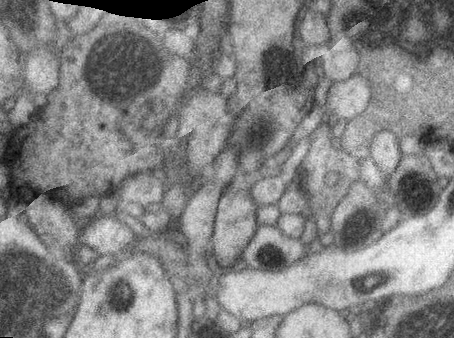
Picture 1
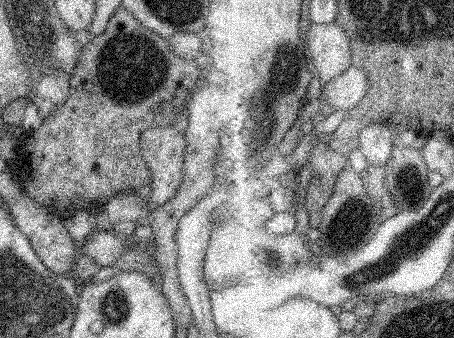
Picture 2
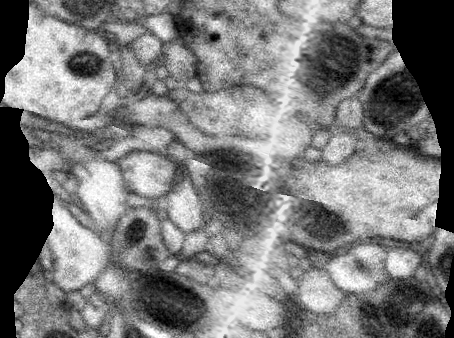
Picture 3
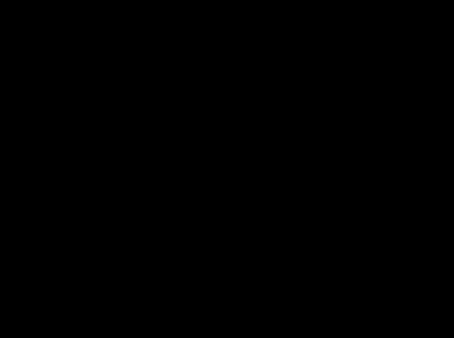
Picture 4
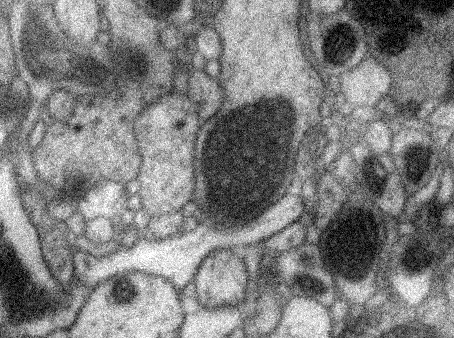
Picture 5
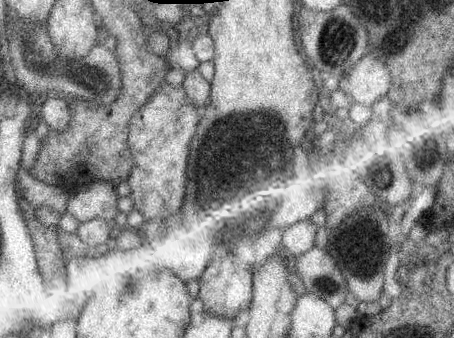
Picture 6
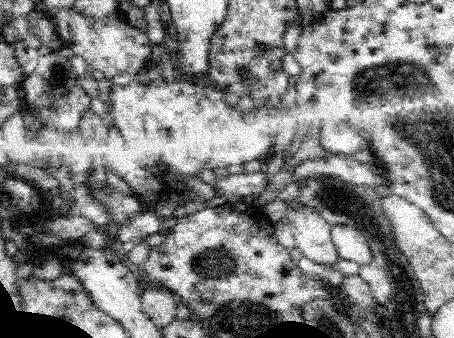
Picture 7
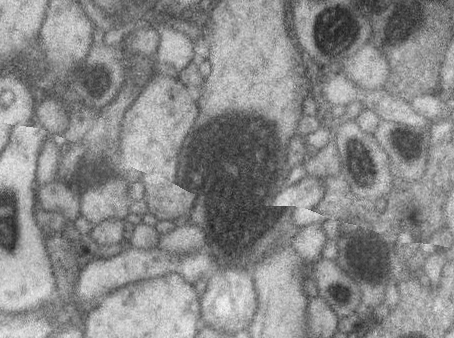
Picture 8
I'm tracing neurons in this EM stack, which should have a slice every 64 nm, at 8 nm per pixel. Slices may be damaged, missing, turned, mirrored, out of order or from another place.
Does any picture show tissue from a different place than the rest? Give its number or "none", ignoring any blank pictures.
7

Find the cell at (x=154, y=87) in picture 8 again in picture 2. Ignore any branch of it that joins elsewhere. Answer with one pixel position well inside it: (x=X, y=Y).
(x=163, y=149)

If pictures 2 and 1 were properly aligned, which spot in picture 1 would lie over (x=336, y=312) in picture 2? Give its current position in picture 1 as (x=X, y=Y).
(x=346, y=315)

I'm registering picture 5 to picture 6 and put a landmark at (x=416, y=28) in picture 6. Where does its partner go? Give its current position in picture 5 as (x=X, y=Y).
(x=422, y=26)

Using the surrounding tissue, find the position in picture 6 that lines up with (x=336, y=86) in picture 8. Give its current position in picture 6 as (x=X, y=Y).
(x=341, y=91)

